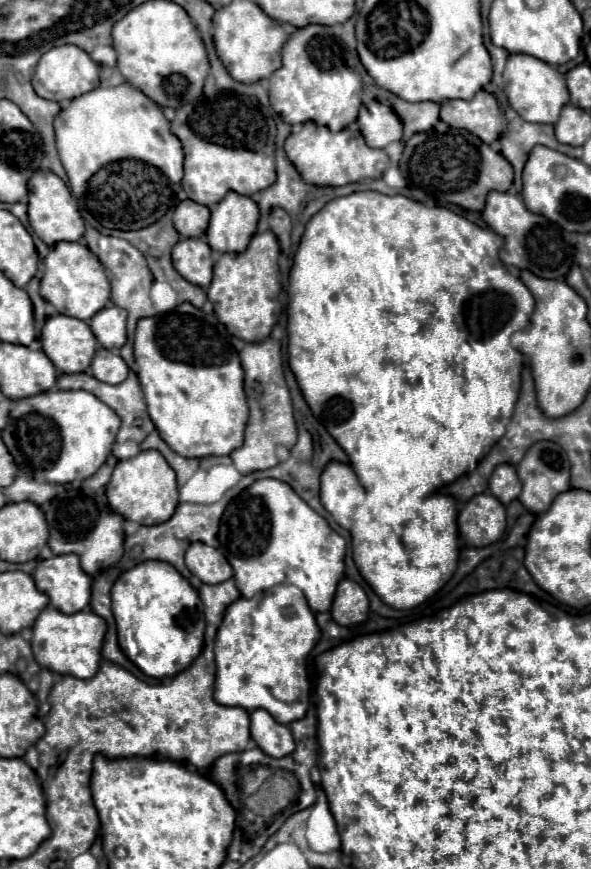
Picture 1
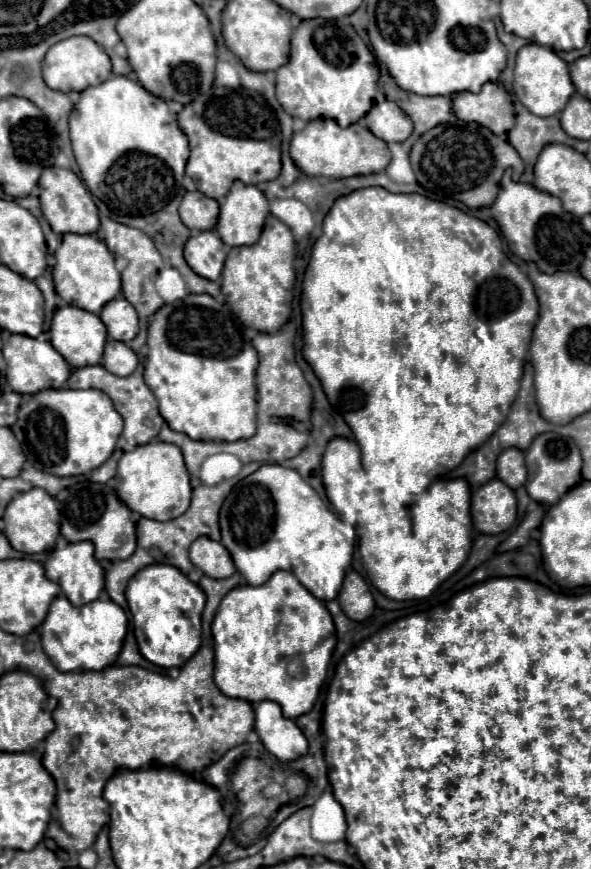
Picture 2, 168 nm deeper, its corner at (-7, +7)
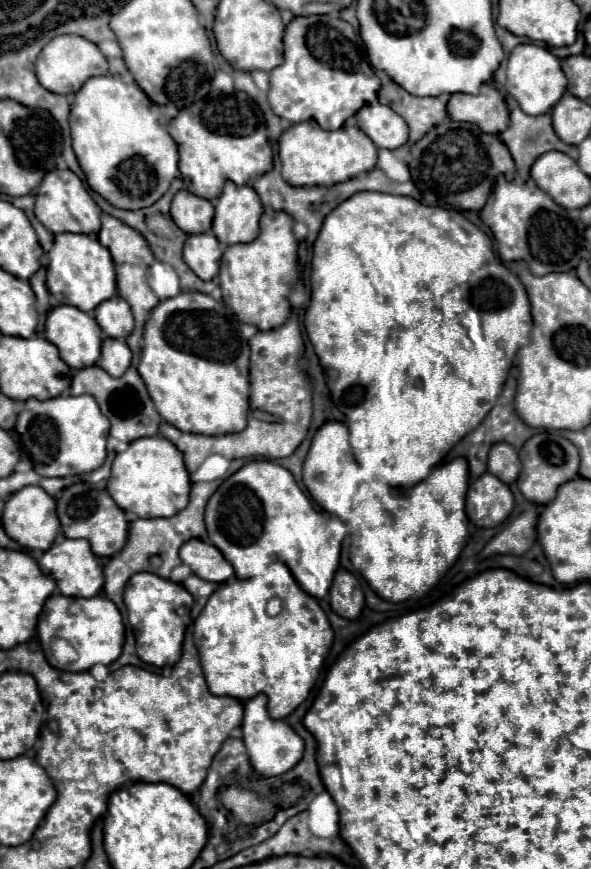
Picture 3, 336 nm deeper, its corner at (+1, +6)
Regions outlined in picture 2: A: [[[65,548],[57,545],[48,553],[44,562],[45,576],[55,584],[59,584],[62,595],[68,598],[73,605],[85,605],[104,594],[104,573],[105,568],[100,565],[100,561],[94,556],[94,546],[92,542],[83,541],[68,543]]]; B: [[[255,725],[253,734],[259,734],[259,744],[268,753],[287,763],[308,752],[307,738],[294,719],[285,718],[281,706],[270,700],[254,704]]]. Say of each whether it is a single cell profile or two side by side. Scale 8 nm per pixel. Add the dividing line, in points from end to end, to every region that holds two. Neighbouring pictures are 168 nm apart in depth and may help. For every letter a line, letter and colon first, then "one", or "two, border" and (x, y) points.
A: one
B: one

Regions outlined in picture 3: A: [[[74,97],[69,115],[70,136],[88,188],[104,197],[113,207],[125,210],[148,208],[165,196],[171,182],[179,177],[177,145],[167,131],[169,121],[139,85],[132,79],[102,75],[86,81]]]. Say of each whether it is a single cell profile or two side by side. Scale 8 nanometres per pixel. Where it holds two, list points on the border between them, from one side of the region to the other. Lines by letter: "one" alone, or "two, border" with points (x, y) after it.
A: one

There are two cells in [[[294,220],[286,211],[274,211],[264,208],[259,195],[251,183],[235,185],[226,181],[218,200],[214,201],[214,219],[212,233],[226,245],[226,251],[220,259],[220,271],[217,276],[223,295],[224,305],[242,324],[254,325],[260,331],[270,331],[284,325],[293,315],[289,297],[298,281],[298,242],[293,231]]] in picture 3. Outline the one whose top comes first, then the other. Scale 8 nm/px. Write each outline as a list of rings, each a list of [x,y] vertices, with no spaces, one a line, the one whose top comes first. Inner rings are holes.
[[[226,181],[221,195],[214,201],[212,233],[226,246],[254,241],[260,233],[260,218],[264,210],[259,195],[251,183],[235,185],[232,181]]]
[[[266,208],[260,218],[260,233],[249,243],[226,246],[217,276],[224,305],[242,324],[270,331],[284,325],[293,315],[289,297],[298,281],[298,242],[293,231],[294,220],[286,211]]]

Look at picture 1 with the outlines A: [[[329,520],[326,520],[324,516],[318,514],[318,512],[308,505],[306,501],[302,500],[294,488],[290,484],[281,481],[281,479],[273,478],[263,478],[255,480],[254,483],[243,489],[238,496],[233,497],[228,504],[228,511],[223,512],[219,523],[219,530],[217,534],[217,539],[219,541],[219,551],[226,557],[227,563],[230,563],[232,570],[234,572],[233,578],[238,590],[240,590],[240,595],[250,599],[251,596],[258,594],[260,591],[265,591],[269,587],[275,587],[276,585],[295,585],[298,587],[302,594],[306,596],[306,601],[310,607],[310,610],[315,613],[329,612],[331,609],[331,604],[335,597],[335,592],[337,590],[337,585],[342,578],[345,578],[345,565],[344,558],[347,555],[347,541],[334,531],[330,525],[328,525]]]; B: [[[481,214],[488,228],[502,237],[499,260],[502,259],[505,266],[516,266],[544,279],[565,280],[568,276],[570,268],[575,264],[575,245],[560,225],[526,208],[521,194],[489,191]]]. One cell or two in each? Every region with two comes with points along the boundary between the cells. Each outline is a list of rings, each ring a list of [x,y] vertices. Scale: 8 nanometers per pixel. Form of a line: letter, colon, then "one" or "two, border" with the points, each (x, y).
A: one
B: one

